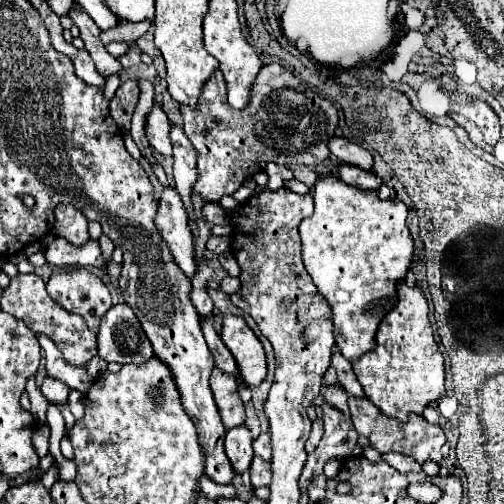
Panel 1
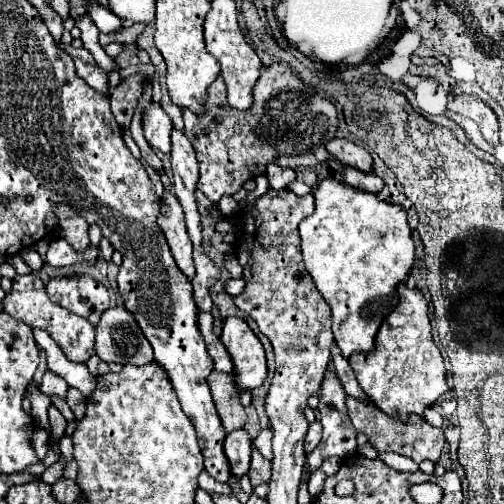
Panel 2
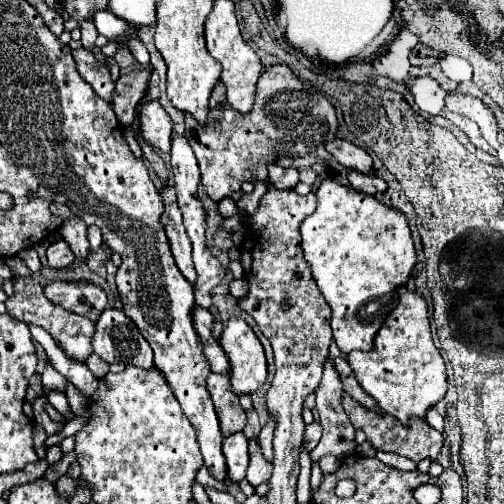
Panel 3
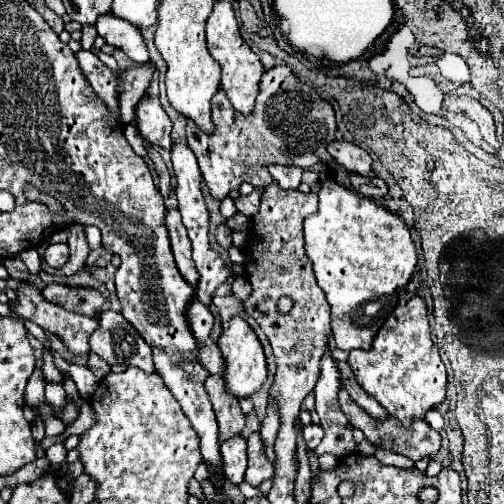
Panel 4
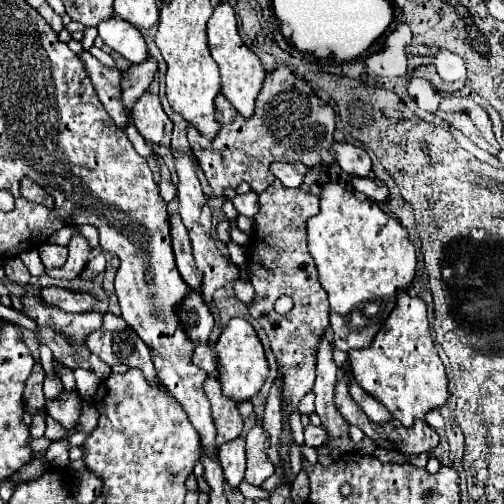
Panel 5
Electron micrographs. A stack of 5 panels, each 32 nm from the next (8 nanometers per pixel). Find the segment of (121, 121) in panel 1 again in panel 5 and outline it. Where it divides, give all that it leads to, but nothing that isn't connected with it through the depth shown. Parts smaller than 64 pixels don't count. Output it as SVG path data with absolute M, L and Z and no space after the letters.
M148 58L144 64L138 64L138 66L132 66L128 68L126 72L122 72L122 104L124 104L124 110L130 118L130 112L132 112L132 106L136 104L136 100L148 90L152 78L154 78L154 72L156 72L156 60L154 58Z

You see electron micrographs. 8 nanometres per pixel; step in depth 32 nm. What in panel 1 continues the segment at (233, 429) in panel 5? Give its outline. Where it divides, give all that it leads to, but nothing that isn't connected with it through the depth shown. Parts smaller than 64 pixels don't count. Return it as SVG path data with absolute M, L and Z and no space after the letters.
M214 368L210 376L210 388L214 392L214 400L220 410L224 426L226 428L240 426L244 422L244 404L238 396L236 376L230 376L224 370Z

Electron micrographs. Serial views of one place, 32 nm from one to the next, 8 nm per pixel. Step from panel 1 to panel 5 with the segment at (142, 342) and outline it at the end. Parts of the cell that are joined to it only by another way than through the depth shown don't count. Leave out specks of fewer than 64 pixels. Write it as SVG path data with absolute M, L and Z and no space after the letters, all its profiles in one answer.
M106 312L102 328L88 336L86 346L92 354L100 356L108 366L128 364L140 368L148 380L156 382L150 348L144 344L144 340L140 340L136 332L132 332L132 328L122 316Z

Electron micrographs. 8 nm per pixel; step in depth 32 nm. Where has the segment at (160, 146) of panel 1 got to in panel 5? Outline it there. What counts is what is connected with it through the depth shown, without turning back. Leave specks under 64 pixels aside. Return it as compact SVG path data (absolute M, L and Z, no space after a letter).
M144 94L132 108L132 122L146 142L170 148L172 122L166 116L156 94Z

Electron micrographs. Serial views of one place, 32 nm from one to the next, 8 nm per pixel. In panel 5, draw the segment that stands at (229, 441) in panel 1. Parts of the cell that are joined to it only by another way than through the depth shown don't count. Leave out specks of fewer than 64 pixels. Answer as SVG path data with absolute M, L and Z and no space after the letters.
M236 438L236 440L222 444L218 450L218 458L220 458L222 470L224 470L226 482L232 486L238 486L244 480L244 464L246 464L244 440Z

